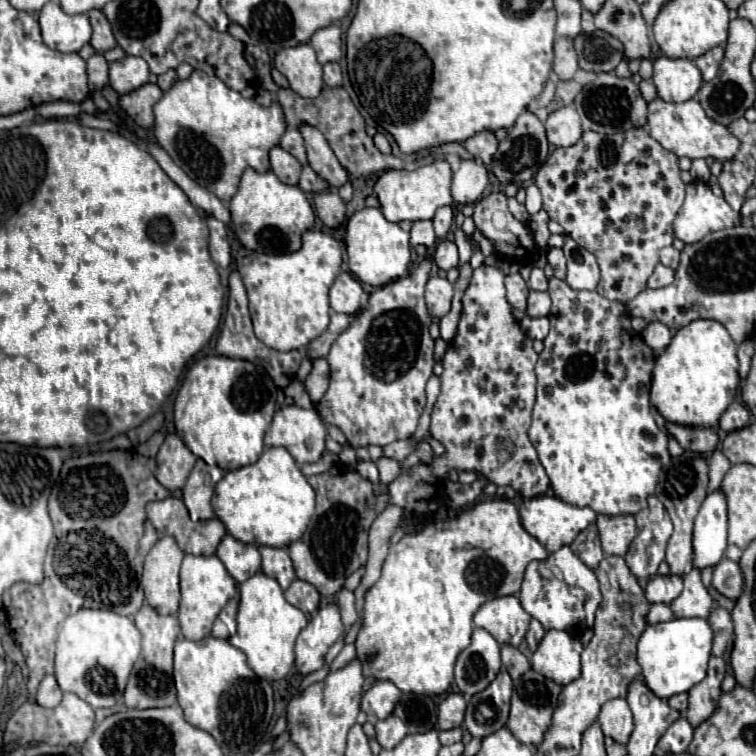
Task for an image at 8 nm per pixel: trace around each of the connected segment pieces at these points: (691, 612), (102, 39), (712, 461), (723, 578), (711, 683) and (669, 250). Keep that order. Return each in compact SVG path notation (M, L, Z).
M692 569L684 577L684 591L670 603L674 617L702 617L706 619L712 609L712 595L700 579L700 569Z
M94 9L94 11L90 11L88 15L90 15L90 23L92 23L92 27L94 27L90 45L92 45L98 53L104 53L104 51L112 49L112 47L116 45L116 41L114 41L110 23L106 21L106 15L104 15L100 9Z
M716 449L712 453L712 457L708 459L708 467L710 467L710 485L708 485L708 491L714 491L720 487L726 471L732 467L732 463L724 457L724 453L720 449Z
M722 559L716 567L714 567L714 579L712 585L728 599L738 599L742 589L744 589L744 577L742 571L738 567L738 563L730 561L730 559Z
M710 657L710 667L706 677L694 685L694 689L688 691L688 709L684 717L690 721L690 725L696 729L714 709L718 709L718 697L722 695L722 679L726 675L726 665L724 659L720 657Z
M672 245L670 247L664 247L660 251L660 263L666 265L666 267L670 267L670 269L676 269L678 263L680 263L680 253Z

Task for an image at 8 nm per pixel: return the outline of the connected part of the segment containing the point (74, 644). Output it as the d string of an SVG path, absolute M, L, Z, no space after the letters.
M80 609L58 629L56 681L62 691L76 693L94 709L114 707L124 693L134 661L140 657L140 633L130 617L108 609Z

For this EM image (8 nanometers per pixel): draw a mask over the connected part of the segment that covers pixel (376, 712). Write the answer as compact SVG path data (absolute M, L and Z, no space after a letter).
M376 681L366 693L364 693L364 707L360 707L366 715L376 719L386 719L396 703L400 701L400 691L390 681Z

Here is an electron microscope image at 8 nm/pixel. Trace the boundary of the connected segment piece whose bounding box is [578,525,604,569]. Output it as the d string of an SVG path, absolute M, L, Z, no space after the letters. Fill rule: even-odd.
M590 525L588 529L590 529L590 531L584 533L584 539L586 539L584 551L578 553L578 557L580 557L590 569L596 569L598 563L600 563L600 559L604 557L604 553L602 553L602 549L600 549L600 545L598 545L598 530L596 525Z

